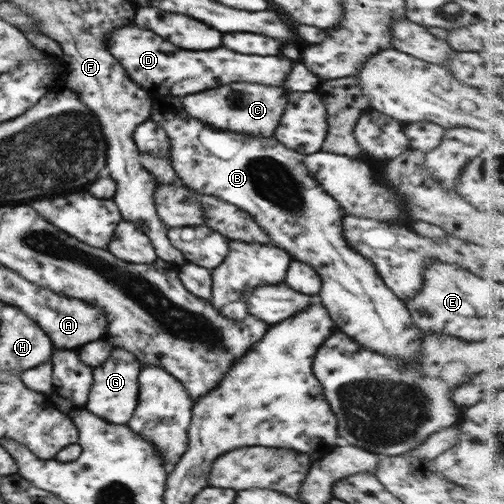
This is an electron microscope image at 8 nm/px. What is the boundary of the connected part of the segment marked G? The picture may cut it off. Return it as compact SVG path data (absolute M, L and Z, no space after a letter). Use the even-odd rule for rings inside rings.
M115 347L111 355L97 367L93 367L93 381L85 409L115 425L126 425L138 406L139 374L141 362L127 350Z

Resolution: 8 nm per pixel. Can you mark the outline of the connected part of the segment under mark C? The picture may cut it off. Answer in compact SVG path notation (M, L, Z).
M228 84L204 94L190 94L182 98L183 109L192 118L201 120L218 130L243 132L252 136L273 136L288 102L287 88L262 84Z

